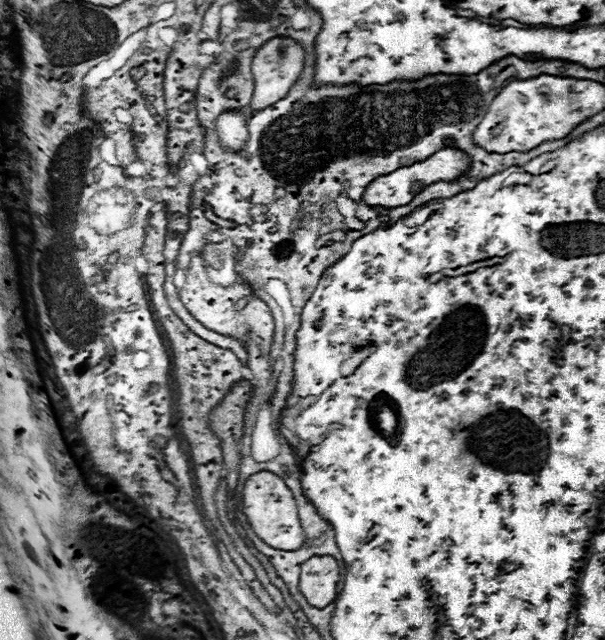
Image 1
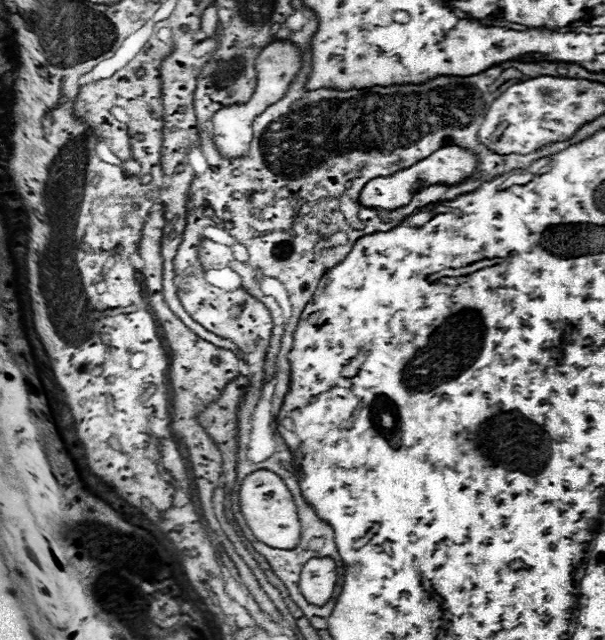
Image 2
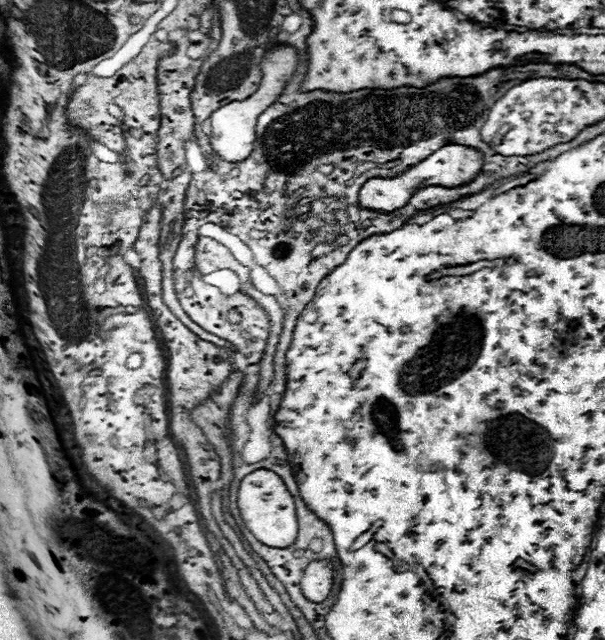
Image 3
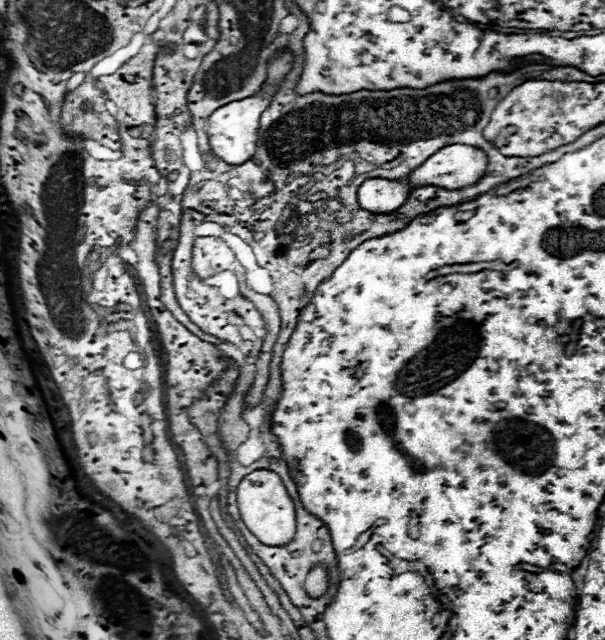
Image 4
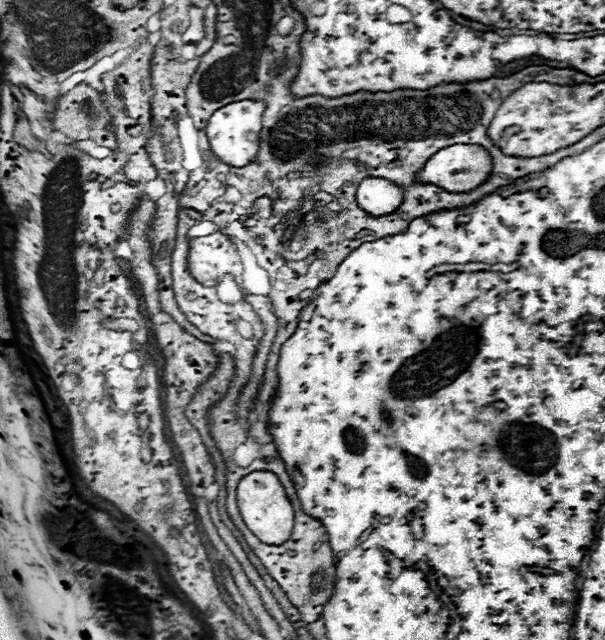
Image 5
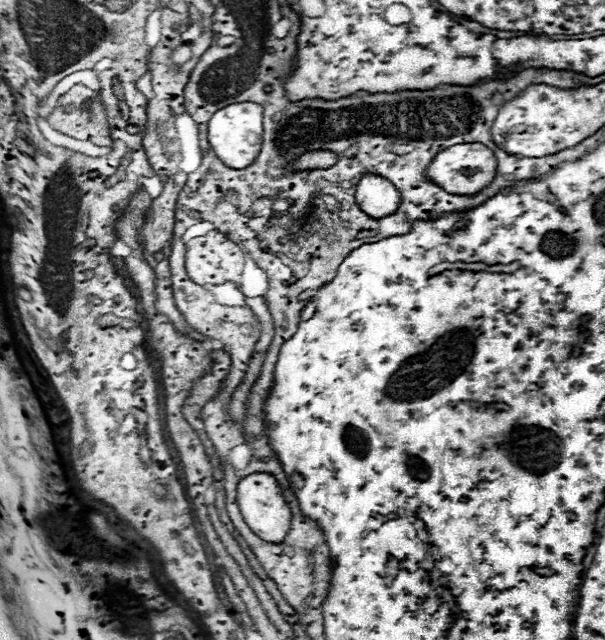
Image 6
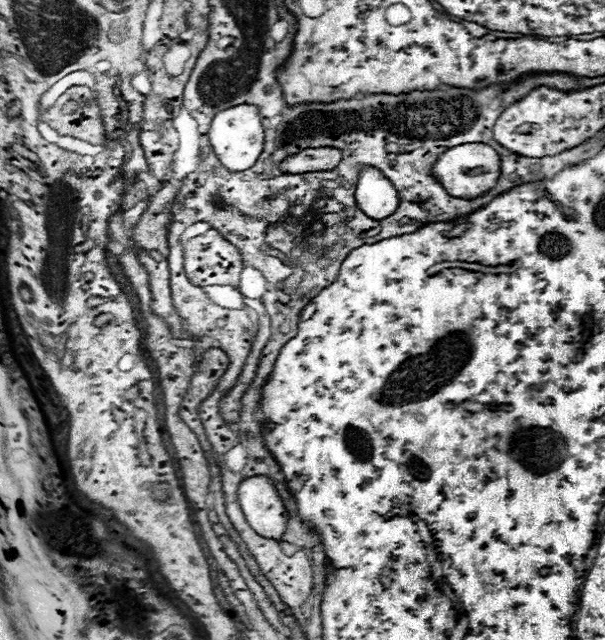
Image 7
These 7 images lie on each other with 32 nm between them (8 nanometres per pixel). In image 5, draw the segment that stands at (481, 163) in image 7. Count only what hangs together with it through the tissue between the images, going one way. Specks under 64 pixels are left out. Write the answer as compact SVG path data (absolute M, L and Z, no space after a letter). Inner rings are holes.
M454 144L438 150L416 178L424 184L436 184L448 192L466 192L490 176L490 154L478 144Z

